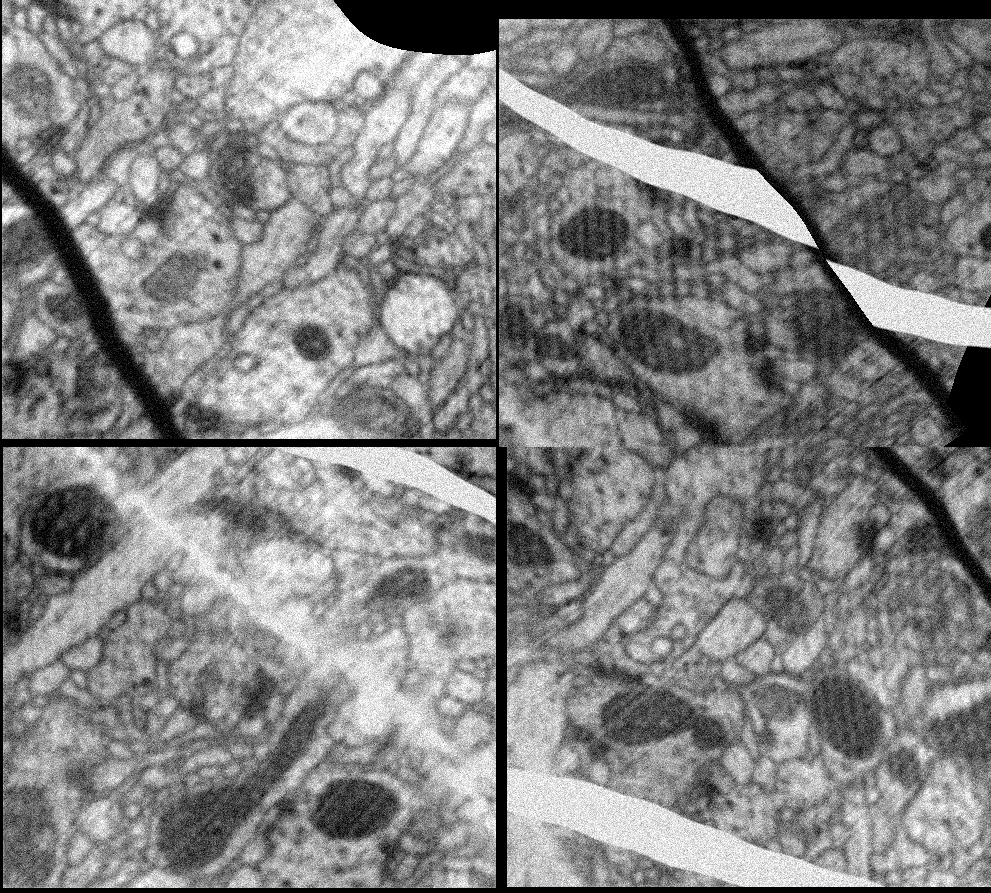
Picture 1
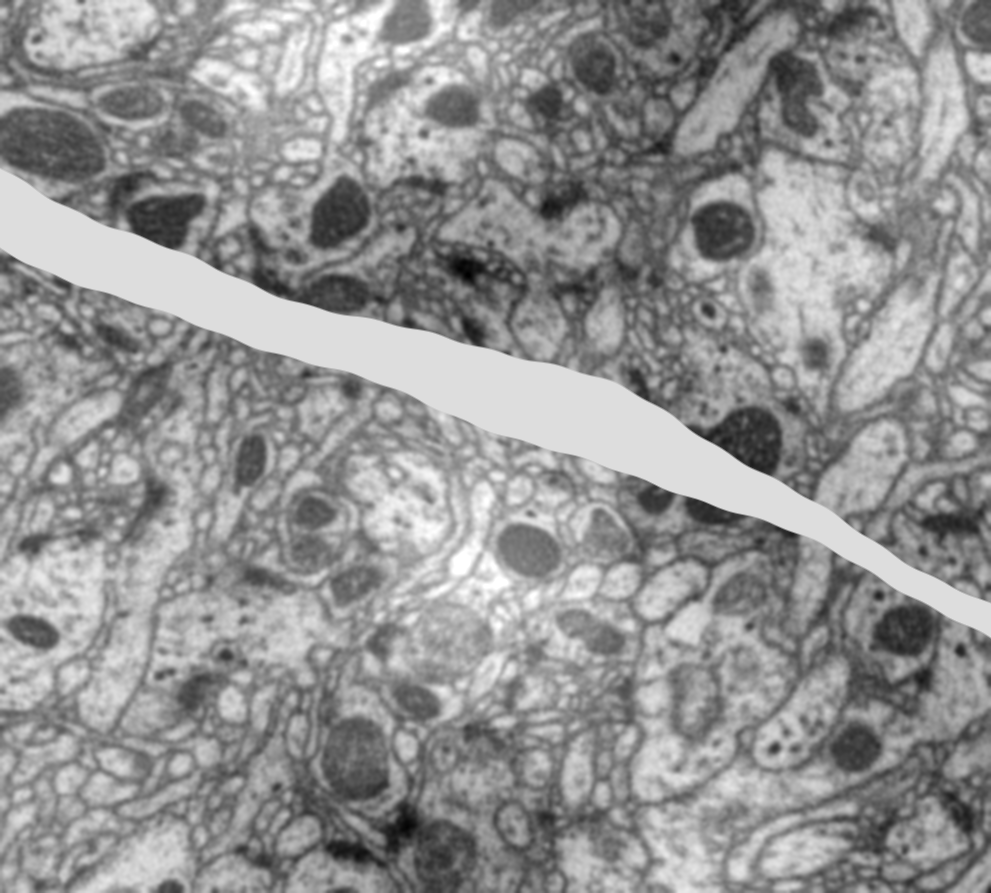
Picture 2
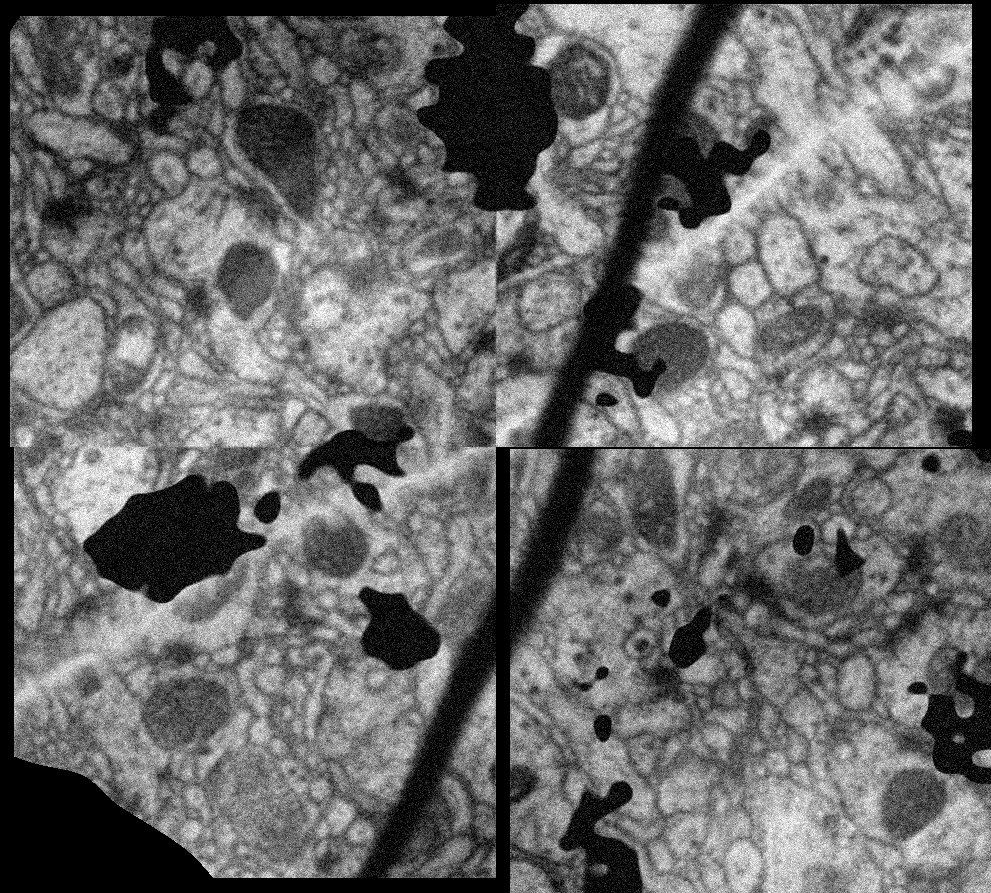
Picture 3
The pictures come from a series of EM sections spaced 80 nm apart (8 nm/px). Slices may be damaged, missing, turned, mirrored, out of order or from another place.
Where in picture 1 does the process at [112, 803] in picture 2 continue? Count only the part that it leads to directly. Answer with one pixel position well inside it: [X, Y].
[307, 183]

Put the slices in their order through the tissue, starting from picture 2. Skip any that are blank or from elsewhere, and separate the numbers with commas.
2, 3, 1

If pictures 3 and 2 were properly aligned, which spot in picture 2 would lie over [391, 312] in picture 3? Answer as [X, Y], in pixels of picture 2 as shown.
[450, 157]

